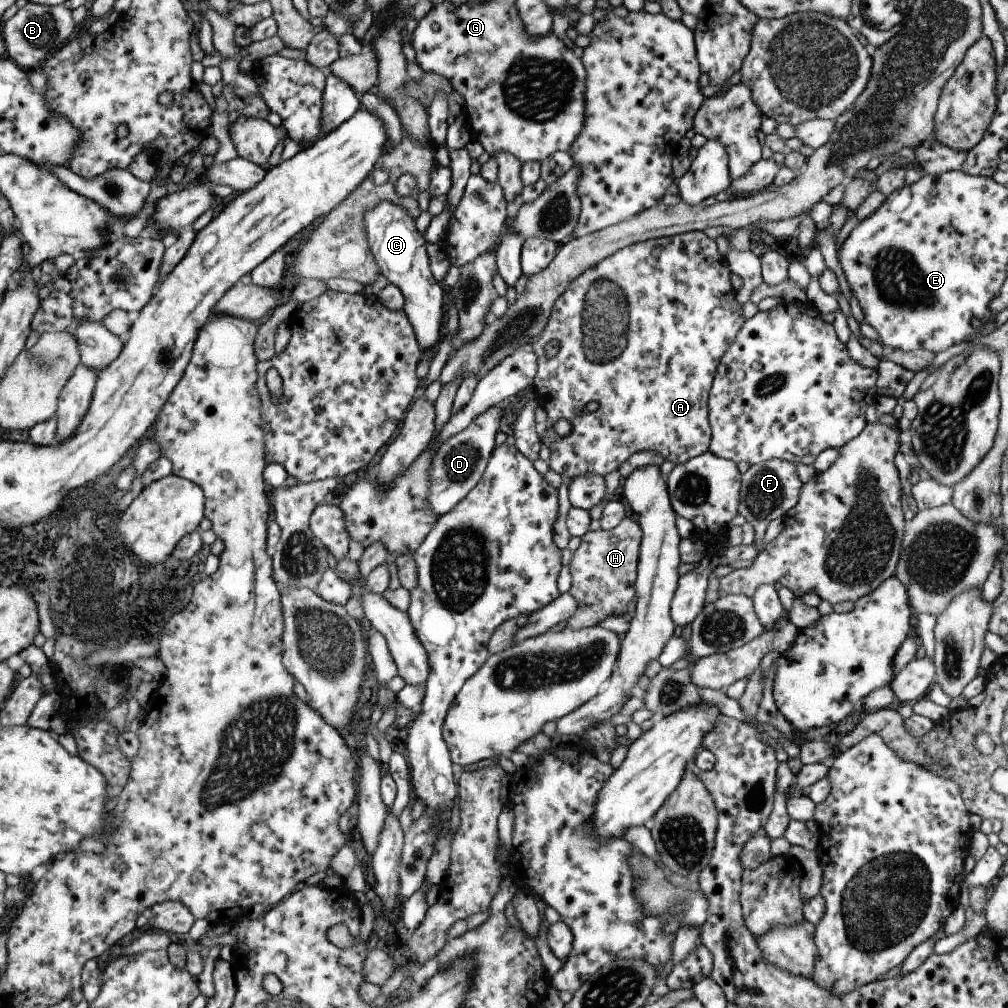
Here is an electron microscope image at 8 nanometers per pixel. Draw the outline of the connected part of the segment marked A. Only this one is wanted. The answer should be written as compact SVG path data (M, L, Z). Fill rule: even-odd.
M691 231L677 236L651 239L623 247L590 269L584 270L567 285L567 288L554 302L545 326L531 346L536 356L536 373L532 378L531 386L536 397L535 401L546 412L546 421L543 425L551 427L556 420L567 420L570 424L569 433L555 439L555 442L548 446L550 452L547 459L549 469L554 470L559 476L565 474L567 478L573 478L586 472L604 478L612 470L617 470L619 464L636 452L655 451L664 460L679 465L708 450L710 426L707 418L707 399L712 378L724 350L727 350L732 338L735 338L744 321L741 316L741 305L735 300L735 292L733 292L731 283L729 283L731 273L725 256L719 255L715 247L715 241L701 231ZM550 340L556 340L559 348L553 356L548 357L543 347ZM587 402L597 402L597 409L587 412L587 414L577 414Z

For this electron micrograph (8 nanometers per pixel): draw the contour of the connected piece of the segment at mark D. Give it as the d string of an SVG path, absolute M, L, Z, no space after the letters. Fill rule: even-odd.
M499 404L486 408L484 413L473 418L467 428L438 446L431 461L428 478L427 500L432 513L441 516L451 510L481 478L485 465L495 448L494 436L498 431L501 409Z

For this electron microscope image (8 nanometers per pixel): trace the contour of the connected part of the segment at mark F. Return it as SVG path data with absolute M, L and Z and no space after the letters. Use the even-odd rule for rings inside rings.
M772 458L749 465L749 468L740 476L737 512L753 527L753 542L757 543L763 538L765 528L771 520L782 517L787 510L795 506L801 485L795 473L795 464L787 460Z

